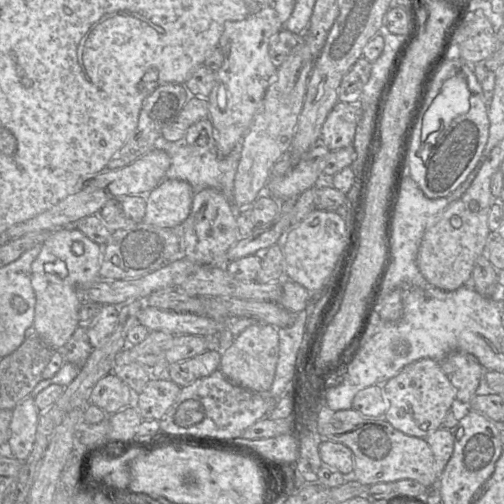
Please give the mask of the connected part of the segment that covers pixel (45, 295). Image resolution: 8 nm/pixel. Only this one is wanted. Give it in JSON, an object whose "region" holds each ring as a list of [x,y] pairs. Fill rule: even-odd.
{"region":[[[78,228],[52,231],[32,263],[31,283],[36,296],[33,327],[36,335],[53,350],[63,347],[79,325],[81,286],[99,277],[103,246],[85,236]]]}

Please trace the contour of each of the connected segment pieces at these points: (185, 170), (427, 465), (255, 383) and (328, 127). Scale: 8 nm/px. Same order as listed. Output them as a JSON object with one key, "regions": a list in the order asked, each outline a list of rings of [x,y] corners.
{"regions":[[[[162,136],[156,140],[155,149],[167,152],[171,158],[171,165],[166,172],[167,179],[186,181],[195,190],[205,187],[215,188],[232,203],[234,178],[241,158],[242,144],[238,144],[226,157],[220,157],[217,154],[216,146],[214,146],[214,150],[211,150],[207,146],[189,145],[184,140],[171,142]]],[[[326,408],[316,422],[317,432],[323,440],[344,444],[354,455],[351,478],[364,485],[412,479],[425,487],[437,486],[433,452],[425,439],[413,437],[395,429],[384,418],[366,417],[353,408],[332,412]]],[[[254,323],[236,336],[233,343],[221,352],[220,371],[234,384],[247,390],[269,392],[276,373],[279,358],[278,329],[265,323]]],[[[338,101],[322,126],[320,143],[330,151],[353,146],[358,120],[359,101],[357,103]]]]}

